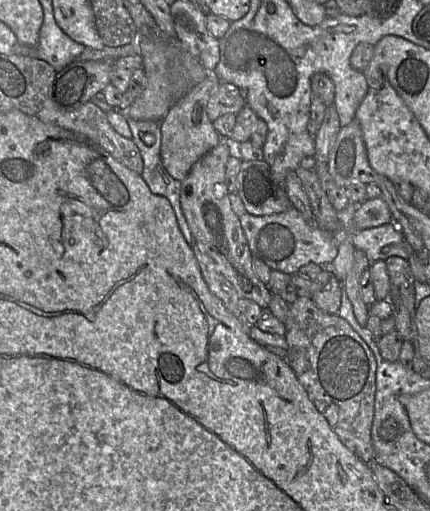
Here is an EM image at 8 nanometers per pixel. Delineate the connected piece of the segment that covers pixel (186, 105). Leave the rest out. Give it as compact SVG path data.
M210 74L177 102L161 121L161 160L169 175L178 181L183 181L192 166L223 140L207 114L208 100L221 83Z

